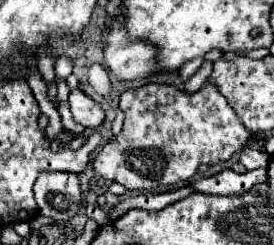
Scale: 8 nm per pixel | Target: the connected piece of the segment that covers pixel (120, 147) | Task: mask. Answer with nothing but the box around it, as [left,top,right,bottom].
[90,80,250,190]

